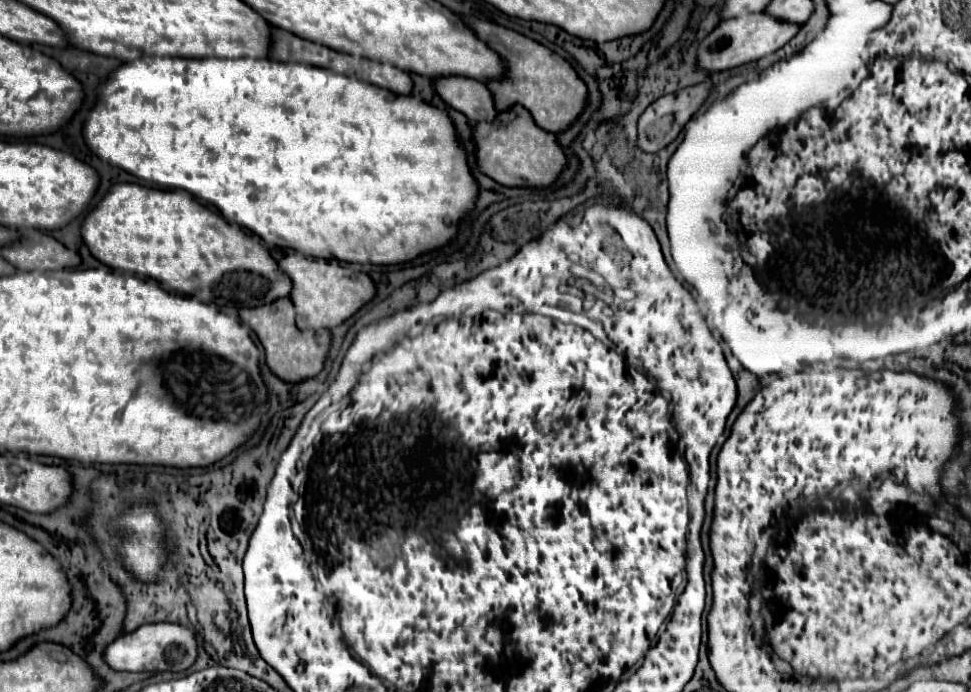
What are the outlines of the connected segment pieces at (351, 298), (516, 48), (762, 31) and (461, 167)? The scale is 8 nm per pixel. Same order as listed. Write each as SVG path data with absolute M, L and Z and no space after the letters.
M301 254L285 256L279 266L291 276L293 292L291 300L297 308L297 326L305 328L335 328L343 324L349 316L353 316L359 308L363 308L375 296L375 284L365 272L355 272L339 262L311 260Z
M465 18L465 22L477 32L481 40L485 40L495 52L499 52L509 66L505 80L487 82L489 90L495 94L495 106L499 112L509 110L513 104L521 104L533 114L537 126L553 134L565 132L577 120L577 116L587 106L589 90L587 90L587 84L579 78L577 70L565 58L541 46L539 42L525 38L503 26L497 26L485 20L475 20L475 18Z
M757 12L757 14L743 14L737 18L729 18L723 20L699 46L697 56L699 56L699 66L705 70L725 70L725 68L733 68L733 66L741 66L745 62L751 60L759 60L767 54L773 54L775 50L779 50L781 46L785 46L785 42L789 42L797 30L801 30L801 26L793 24L793 22L781 22L775 20L771 14L767 12Z
M137 58L125 62L119 70L109 76L99 88L101 102L89 114L85 122L87 146L113 166L121 166L137 178L153 182L161 188L181 188L189 194L203 198L219 208L219 212L239 226L249 228L261 236L267 244L279 248L293 248L305 256L341 260L349 264L403 264L425 252L447 246L457 238L459 222L469 216L477 204L479 184L469 170L467 152L457 138L453 120L439 108L417 100L413 96L397 96L391 90L377 88L373 84L347 78L343 74L317 68L317 66L277 60L255 60L255 58Z

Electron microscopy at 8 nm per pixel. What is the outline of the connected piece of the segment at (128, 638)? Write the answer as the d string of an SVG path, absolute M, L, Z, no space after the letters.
M145 624L135 632L127 632L119 636L113 644L107 646L105 660L113 670L127 672L183 672L197 660L197 638L193 638L193 630L181 624Z

